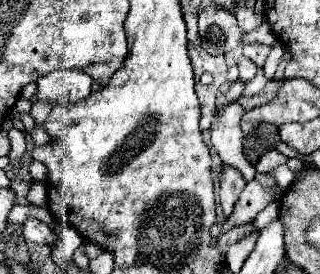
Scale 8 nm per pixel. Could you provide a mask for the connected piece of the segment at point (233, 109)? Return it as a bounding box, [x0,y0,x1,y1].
[210,103,256,181]

